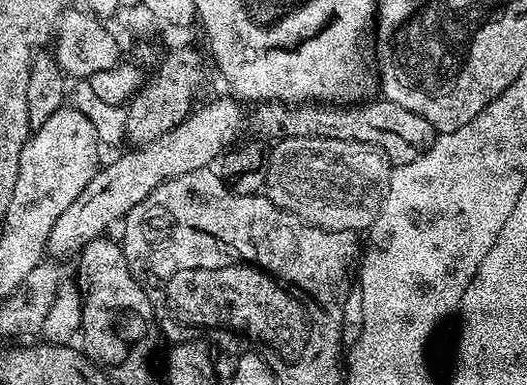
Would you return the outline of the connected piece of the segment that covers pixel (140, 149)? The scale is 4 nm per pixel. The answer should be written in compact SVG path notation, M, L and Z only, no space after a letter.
M226 99L215 100L212 104L205 105L204 108L196 107L191 115L185 117L176 128L161 134L161 138L148 144L132 147L130 149L132 152L117 157L112 164L104 163L89 182L89 186L85 186L85 190L81 190L81 194L77 194L75 201L67 207L65 214L61 214L61 218L57 218L57 222L53 222L53 230L49 230L49 238L47 239L46 255L59 262L63 262L66 256L72 255L71 257L74 257L82 252L83 245L91 240L100 239L106 233L103 231L110 224L118 225L127 212L133 210L133 206L140 204L150 192L157 190L157 186L161 186L167 180L177 178L181 174L201 172L208 166L214 165L223 153L240 139L240 137L238 138L239 131L245 128L244 105L238 99Z

